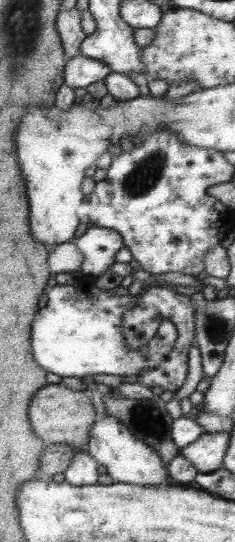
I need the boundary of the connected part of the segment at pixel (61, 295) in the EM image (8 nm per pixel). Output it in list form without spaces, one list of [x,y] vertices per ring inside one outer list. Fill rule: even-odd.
[[[80,273],[77,280],[72,284],[54,285],[46,295],[48,295],[48,303],[46,307],[42,307],[32,321],[32,337],[30,337],[30,345],[32,345],[32,355],[34,361],[60,377],[78,377],[86,378],[88,375],[140,375],[145,373],[145,369],[155,369],[162,361],[169,356],[172,351],[174,342],[177,338],[177,331],[170,321],[163,321],[157,328],[154,337],[141,345],[135,350],[130,349],[125,342],[122,332],[120,332],[120,316],[124,314],[124,309],[128,309],[130,305],[135,305],[136,296],[118,296],[110,292],[110,290],[102,290],[94,286],[95,277],[87,276]]]

